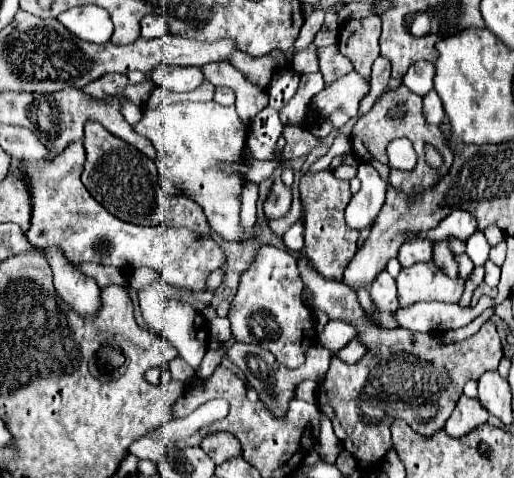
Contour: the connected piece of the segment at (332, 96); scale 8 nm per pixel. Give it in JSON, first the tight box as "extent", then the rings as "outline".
{"extent":[299,72,369,128],"outline":[[[349,72],[329,86],[325,86],[319,94],[311,98],[311,108],[305,112],[299,128],[309,128],[317,122],[317,118],[327,118],[335,110],[343,110],[349,118],[357,116],[359,100],[369,92],[367,82],[357,74]]]}

